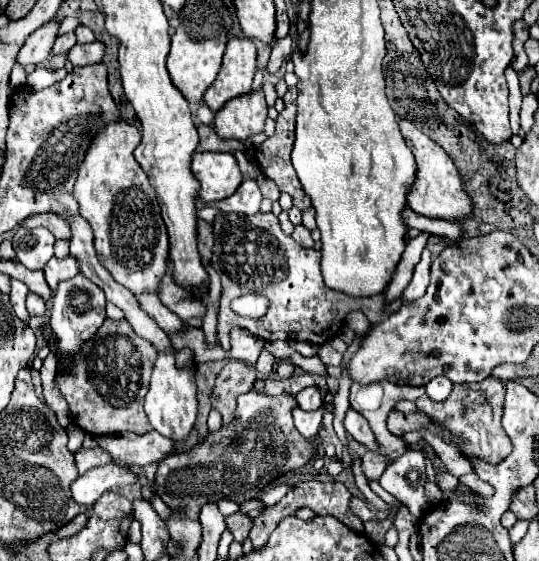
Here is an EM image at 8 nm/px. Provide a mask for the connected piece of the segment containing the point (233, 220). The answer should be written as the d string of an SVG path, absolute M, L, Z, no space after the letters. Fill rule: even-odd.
M218 212L214 222L214 248L212 268L218 272L222 282L222 300L218 314L218 336L224 350L228 350L230 330L234 326L246 328L262 340L270 342L270 334L286 336L286 340L306 340L322 346L332 340L342 328L346 316L354 310L362 310L372 324L378 324L392 316L402 300L386 304L384 292L368 298L352 298L322 284L320 250L306 250L292 236L286 236L280 228L278 218L268 214L242 216L234 212ZM244 294L264 294L268 298L268 312L262 318L242 318L230 310L230 302ZM340 324L340 328L338 328Z

